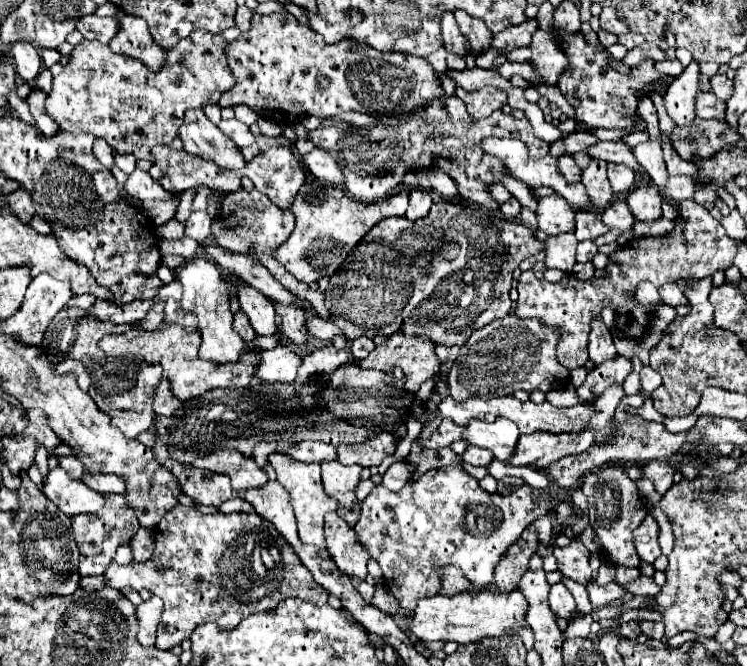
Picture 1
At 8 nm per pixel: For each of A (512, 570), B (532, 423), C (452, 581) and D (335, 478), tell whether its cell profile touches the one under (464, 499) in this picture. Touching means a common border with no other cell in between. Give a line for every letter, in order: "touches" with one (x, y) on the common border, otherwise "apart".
A: touches (504, 553)
B: apart
C: touches (463, 575)
D: touches (358, 515)

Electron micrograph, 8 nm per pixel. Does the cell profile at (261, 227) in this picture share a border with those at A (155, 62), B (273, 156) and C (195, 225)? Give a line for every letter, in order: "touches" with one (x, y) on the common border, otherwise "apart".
A: apart
B: touches (271, 200)
C: touches (210, 224)

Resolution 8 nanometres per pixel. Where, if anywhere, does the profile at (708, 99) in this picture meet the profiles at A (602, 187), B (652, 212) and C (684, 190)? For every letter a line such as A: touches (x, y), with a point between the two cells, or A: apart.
A: apart
B: apart
C: apart

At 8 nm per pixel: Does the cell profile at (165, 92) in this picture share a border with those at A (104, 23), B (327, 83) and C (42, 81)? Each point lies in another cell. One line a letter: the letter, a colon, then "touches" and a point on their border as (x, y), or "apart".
A: touches (97, 40)
B: touches (231, 71)
C: touches (51, 86)

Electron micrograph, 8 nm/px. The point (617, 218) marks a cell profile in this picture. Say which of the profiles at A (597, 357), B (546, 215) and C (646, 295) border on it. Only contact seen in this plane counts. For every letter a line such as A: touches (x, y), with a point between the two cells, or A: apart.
A: apart
B: apart
C: apart

